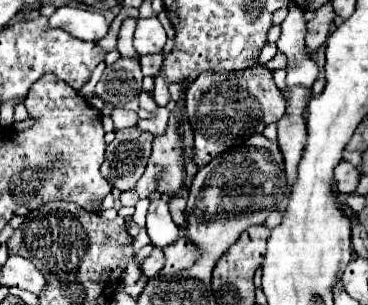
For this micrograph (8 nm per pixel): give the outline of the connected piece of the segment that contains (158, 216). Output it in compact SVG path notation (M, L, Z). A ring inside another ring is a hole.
M162 198L150 200L150 208L146 214L146 230L156 248L164 248L168 244L174 244L176 238L180 236L178 226L170 218L168 202Z

